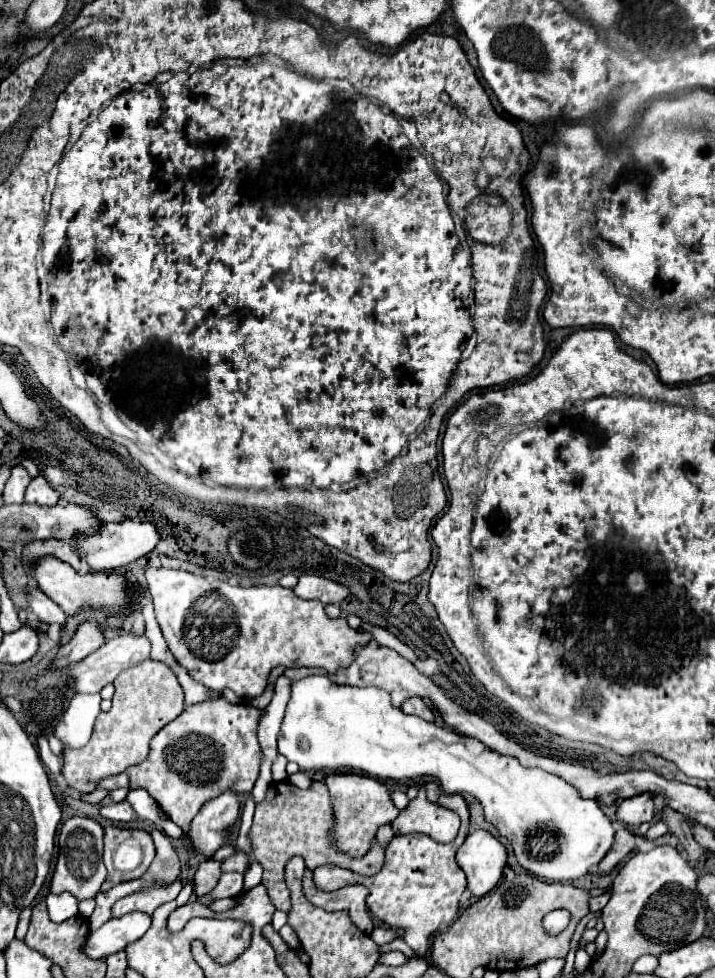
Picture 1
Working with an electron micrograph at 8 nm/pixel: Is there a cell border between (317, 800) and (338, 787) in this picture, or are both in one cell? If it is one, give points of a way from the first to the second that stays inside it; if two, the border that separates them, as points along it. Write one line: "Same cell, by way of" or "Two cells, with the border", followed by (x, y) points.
Two cells, with the border (323, 778), (330, 795), (331, 811), (333, 811), (334, 819), (334, 825), (331, 825), (328, 840), (331, 841), (332, 848), (339, 851)

